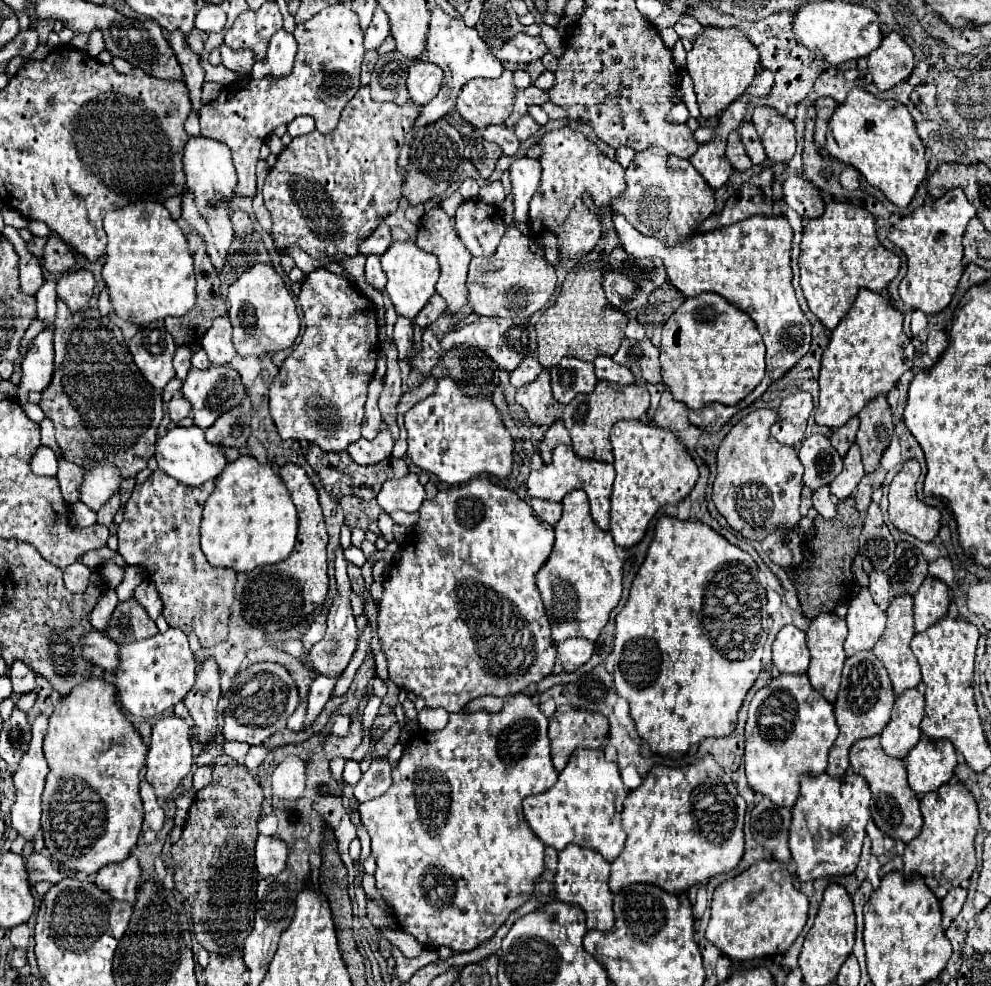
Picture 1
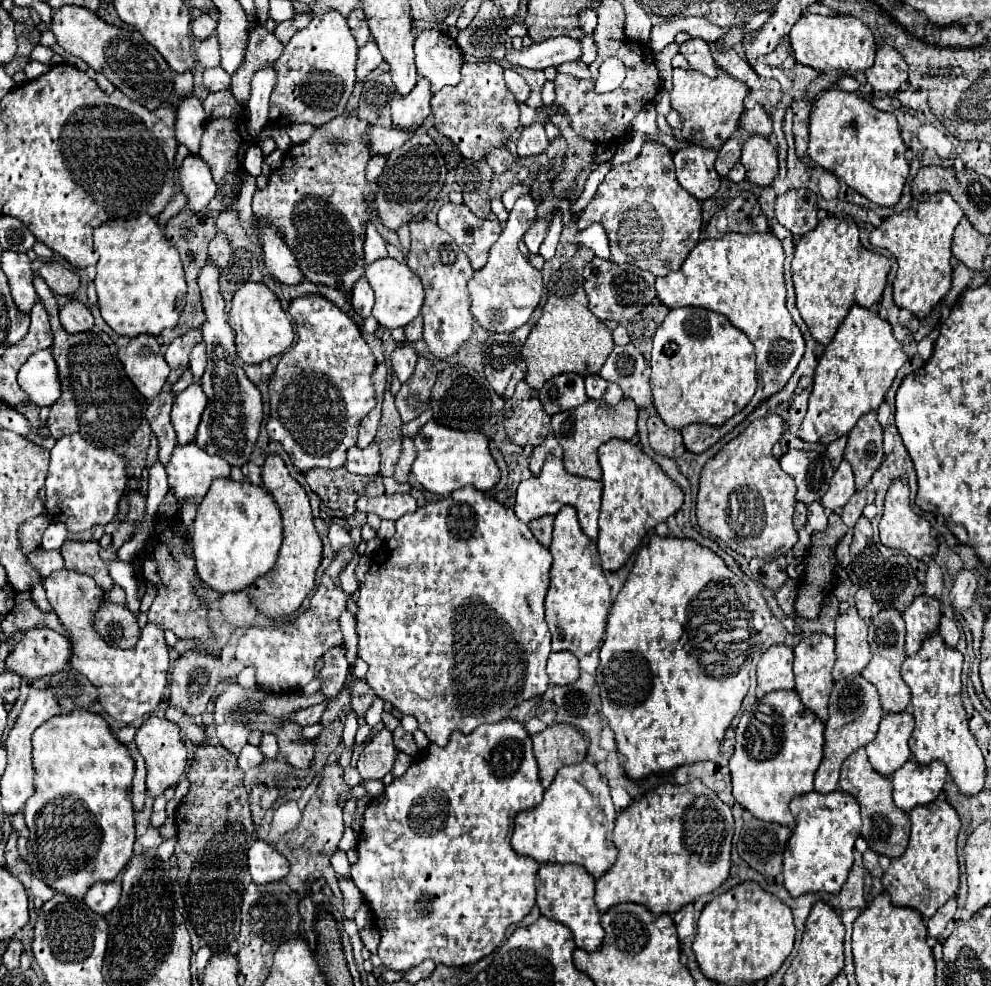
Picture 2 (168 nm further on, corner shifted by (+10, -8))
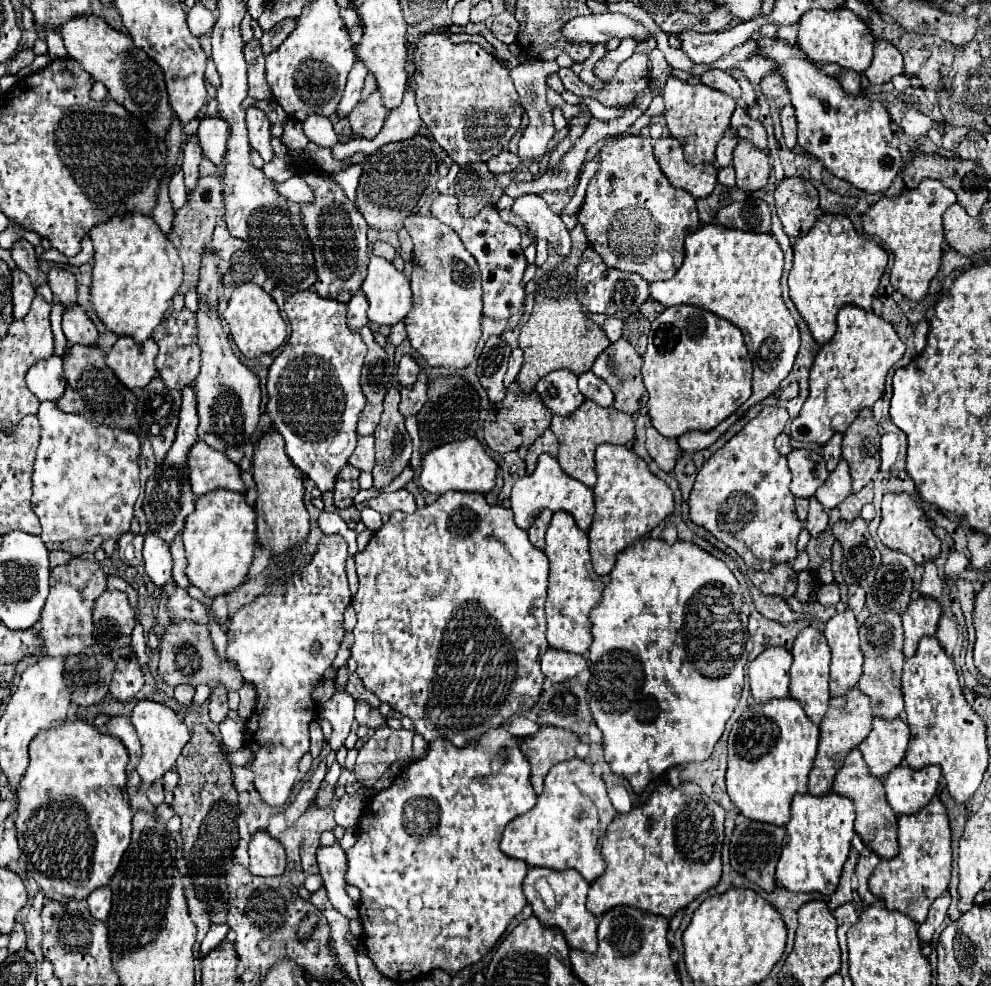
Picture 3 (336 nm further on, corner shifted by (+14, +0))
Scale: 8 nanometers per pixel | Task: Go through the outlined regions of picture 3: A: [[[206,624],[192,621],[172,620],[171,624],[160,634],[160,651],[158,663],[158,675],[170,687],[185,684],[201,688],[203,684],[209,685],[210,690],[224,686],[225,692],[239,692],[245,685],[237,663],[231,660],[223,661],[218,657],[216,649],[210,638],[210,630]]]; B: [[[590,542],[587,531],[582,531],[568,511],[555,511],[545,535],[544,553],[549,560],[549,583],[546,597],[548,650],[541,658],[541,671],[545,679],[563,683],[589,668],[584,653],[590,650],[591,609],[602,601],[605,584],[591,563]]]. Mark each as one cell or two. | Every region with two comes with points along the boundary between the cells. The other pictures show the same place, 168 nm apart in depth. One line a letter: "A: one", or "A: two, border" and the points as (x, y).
A: one
B: two, border (549, 647), (552, 646), (581, 655)

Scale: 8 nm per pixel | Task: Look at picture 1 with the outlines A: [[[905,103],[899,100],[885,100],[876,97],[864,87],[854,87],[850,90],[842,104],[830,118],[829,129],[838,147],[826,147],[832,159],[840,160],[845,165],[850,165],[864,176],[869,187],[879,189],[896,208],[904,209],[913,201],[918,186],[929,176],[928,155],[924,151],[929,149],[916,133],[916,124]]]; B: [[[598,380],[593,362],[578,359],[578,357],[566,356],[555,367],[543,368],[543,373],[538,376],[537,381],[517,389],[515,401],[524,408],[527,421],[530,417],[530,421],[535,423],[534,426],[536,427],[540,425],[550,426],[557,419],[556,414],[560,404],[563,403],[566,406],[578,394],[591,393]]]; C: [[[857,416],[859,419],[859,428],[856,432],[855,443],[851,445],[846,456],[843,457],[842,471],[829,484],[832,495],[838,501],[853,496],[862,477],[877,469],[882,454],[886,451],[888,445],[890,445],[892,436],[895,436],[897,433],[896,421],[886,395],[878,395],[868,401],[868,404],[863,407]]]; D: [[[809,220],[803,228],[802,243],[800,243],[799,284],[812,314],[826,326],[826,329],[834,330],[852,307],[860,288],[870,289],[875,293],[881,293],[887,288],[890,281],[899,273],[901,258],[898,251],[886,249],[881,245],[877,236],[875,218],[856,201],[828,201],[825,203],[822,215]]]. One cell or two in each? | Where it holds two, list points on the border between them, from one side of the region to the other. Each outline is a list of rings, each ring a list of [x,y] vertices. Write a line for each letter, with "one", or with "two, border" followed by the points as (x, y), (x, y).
A: one
B: two, border (547, 368), (550, 376), (550, 390), (553, 397), (560, 403)
C: two, border (855, 441), (860, 451), (862, 468), (865, 473)
D: one

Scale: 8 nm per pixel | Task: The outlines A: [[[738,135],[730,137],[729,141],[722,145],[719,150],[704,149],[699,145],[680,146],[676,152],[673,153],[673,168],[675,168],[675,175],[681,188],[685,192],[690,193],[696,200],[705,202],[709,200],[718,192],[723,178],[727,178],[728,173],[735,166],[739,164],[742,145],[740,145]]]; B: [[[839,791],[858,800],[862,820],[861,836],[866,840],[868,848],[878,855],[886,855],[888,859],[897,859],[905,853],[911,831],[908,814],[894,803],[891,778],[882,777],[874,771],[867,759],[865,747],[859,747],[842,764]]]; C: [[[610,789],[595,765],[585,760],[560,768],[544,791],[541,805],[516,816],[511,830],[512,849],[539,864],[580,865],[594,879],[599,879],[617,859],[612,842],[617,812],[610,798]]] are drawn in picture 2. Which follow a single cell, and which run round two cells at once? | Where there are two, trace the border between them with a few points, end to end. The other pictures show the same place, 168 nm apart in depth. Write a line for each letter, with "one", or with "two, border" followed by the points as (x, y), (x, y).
A: two, border (717, 150), (714, 168), (721, 179)
B: one
C: one

